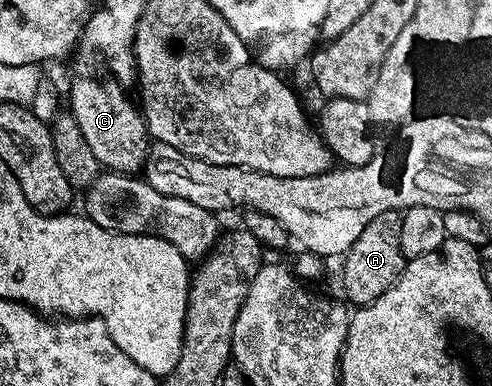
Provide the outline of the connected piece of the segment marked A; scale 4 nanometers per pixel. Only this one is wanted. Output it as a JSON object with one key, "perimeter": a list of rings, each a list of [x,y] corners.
{"perimeter":[[[397,210],[382,211],[378,219],[370,219],[366,223],[366,231],[354,239],[354,243],[349,247],[347,253],[343,254],[344,261],[344,293],[353,301],[353,306],[371,305],[378,295],[382,295],[394,284],[404,271],[406,258],[402,251],[402,216]]]}

